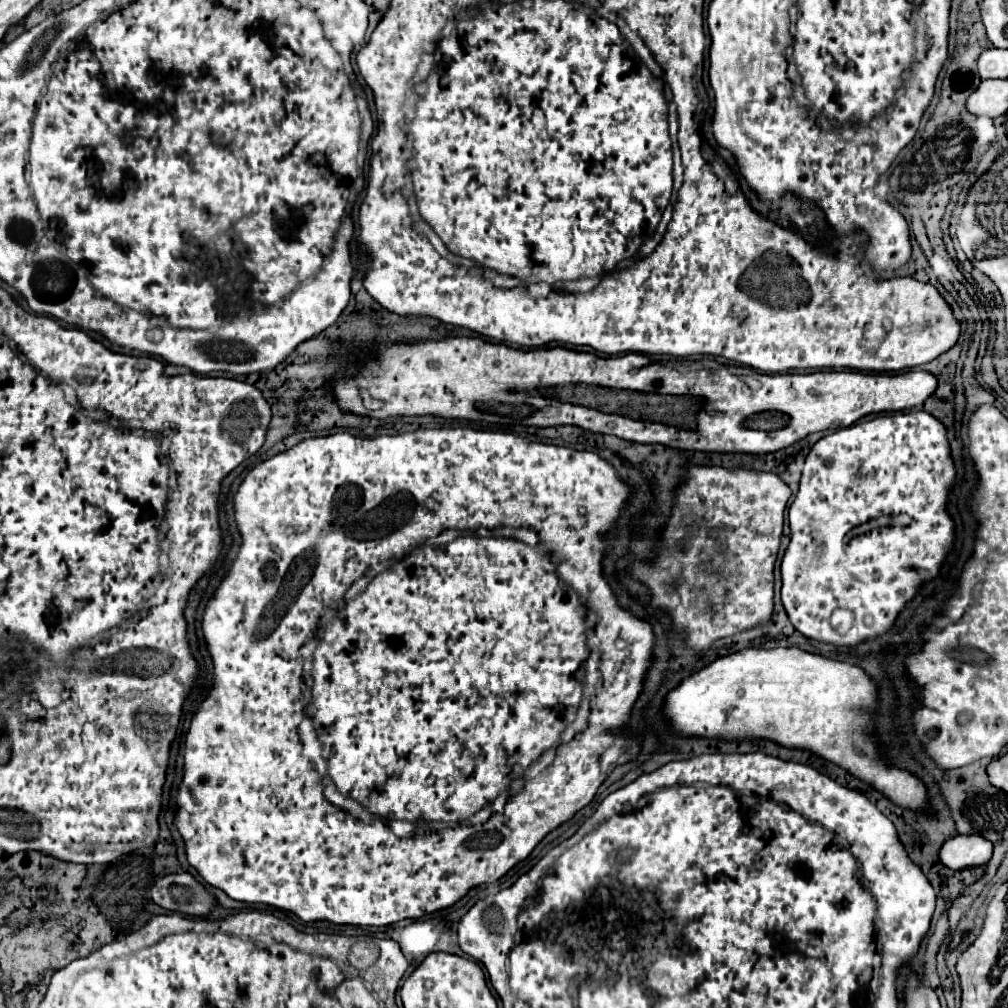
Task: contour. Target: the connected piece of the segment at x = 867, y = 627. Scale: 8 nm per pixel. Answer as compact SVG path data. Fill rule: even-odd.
M926 411L878 415L822 437L806 457L800 491L788 509L790 543L782 557L782 603L792 625L808 639L834 645L858 645L886 633L918 587L938 575L952 547L954 523L946 511L946 497L954 477L946 429ZM900 513L910 515L912 523L854 535L854 529L870 519ZM838 607L854 613L854 625L844 635L830 625L830 615Z

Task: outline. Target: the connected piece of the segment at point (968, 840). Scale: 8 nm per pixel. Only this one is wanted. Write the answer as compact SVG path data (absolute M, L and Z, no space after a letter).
M952 835L940 849L942 865L958 871L986 865L992 855L992 843L980 835Z

